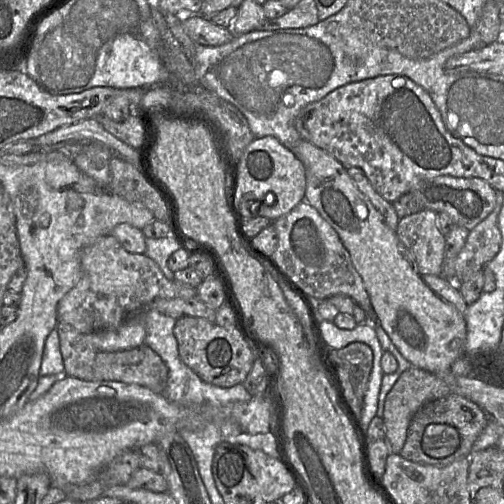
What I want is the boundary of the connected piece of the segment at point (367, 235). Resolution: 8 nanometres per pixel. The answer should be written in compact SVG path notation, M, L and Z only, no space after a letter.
M300 140L290 151L305 168L307 182L305 201L332 226L349 252L352 263L360 274L370 297L376 322L385 330L411 366L431 373L449 373L453 363L464 355L467 336L468 305L460 294L458 285L450 282L443 275L429 275L420 271L396 231L385 223L380 212L359 190L343 165L331 154L305 140Z

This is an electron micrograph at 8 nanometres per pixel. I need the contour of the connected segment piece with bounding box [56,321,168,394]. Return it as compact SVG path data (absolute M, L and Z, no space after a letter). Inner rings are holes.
M58 321L56 330L59 336L64 373L86 381L120 381L138 384L157 394L163 394L167 385L168 368L160 356L148 345L116 352L100 352L90 342L89 335L83 334L71 325Z

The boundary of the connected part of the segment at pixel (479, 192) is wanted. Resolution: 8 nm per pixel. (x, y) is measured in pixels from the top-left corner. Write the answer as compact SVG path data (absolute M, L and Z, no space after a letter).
M437 176L423 180L410 192L418 201L421 209L431 210L436 214L444 212L450 216L453 225L462 226L467 230L473 229L492 212L498 193L483 179L453 176Z

